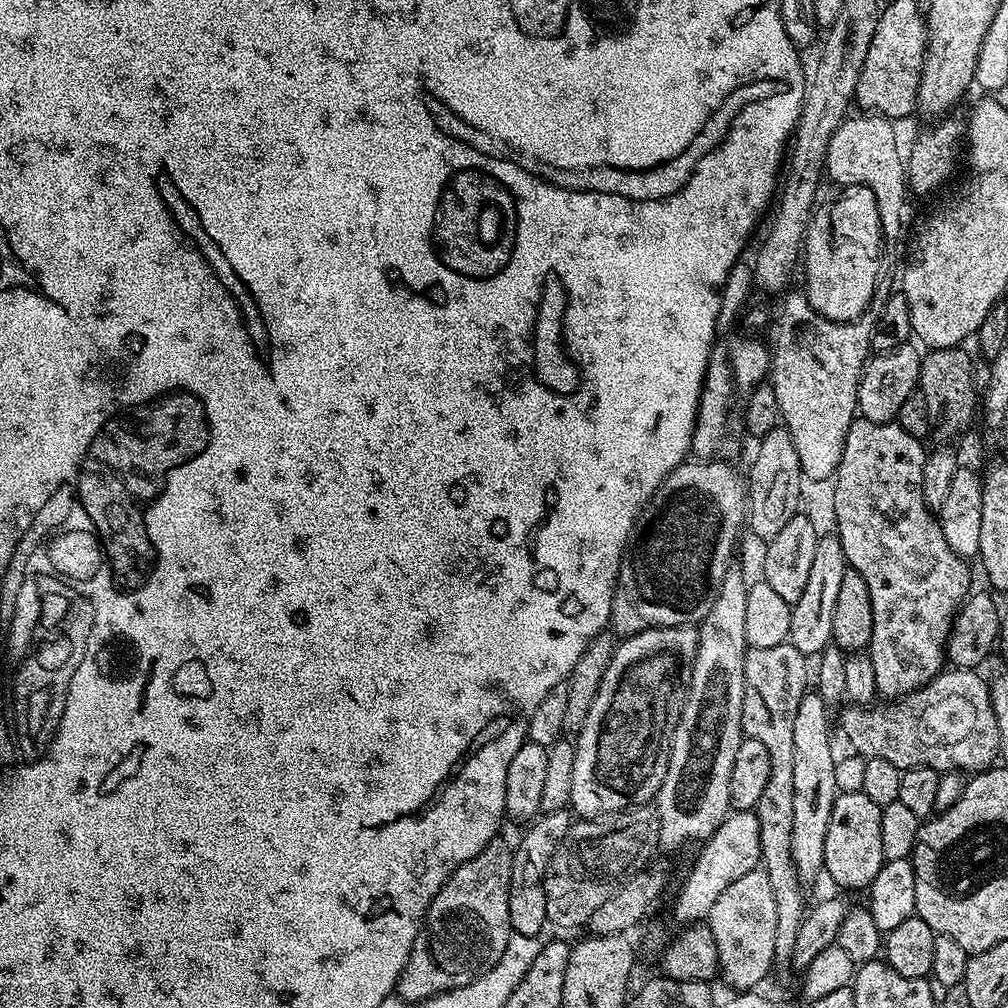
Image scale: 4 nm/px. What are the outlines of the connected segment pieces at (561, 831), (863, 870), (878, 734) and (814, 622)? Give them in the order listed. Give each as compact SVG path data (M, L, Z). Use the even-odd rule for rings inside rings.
M559 808L553 812L537 815L527 825L524 837L514 844L512 854L512 869L510 870L510 890L508 891L508 905L510 906L510 926L518 934L541 935L545 930L544 924L549 923L546 914L546 890L544 889L544 875L554 858L554 850L566 838L572 829L574 816L568 808Z
M864 792L839 793L834 802L834 810L830 810L830 826L826 826L826 846L824 847L823 871L840 888L867 889L874 882L878 870L886 863L882 854L882 814L881 805L870 802Z
M949 667L909 696L901 696L891 702L876 702L871 706L848 706L840 716L840 728L852 747L849 749L865 758L886 758L886 762L894 762L894 766L901 770L932 768L938 773L975 774L993 767L1000 755L998 718L994 718L994 706L988 693L989 681L983 680L980 674L970 668Z
M821 538L814 550L814 562L810 565L810 575L806 578L806 591L802 598L792 605L790 618L790 634L787 643L794 645L802 655L809 658L819 657L825 648L832 644L834 630L834 602L838 598L838 590L842 587L842 574L846 574L848 562L839 539Z

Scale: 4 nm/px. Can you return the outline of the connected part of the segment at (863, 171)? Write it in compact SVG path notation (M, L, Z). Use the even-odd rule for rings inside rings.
M879 114L849 115L838 126L834 138L830 138L830 150L826 154L826 176L837 180L840 186L861 184L874 190L878 202L880 227L883 235L896 236L900 232L900 219L904 216L904 192L906 196L906 164L902 159L902 148L896 141L893 121Z

